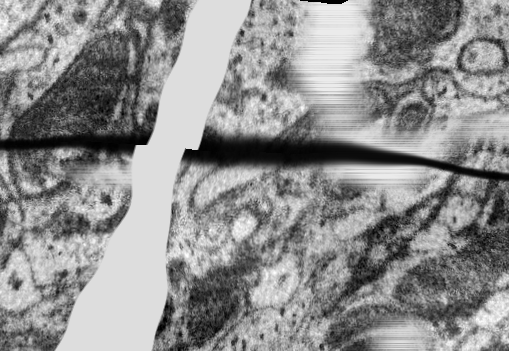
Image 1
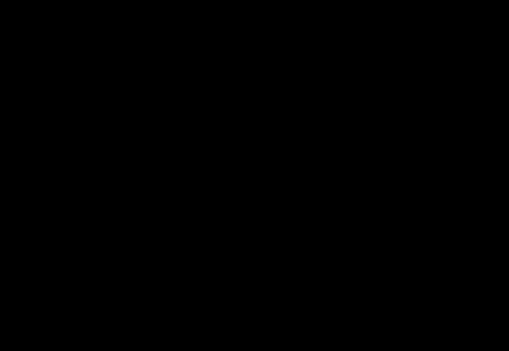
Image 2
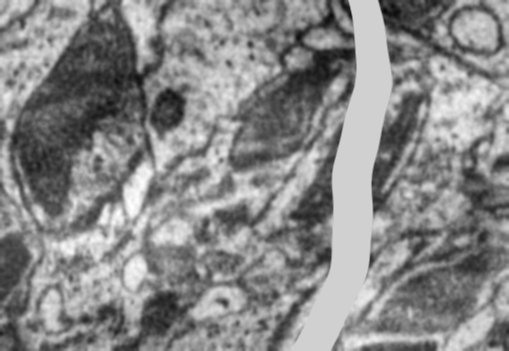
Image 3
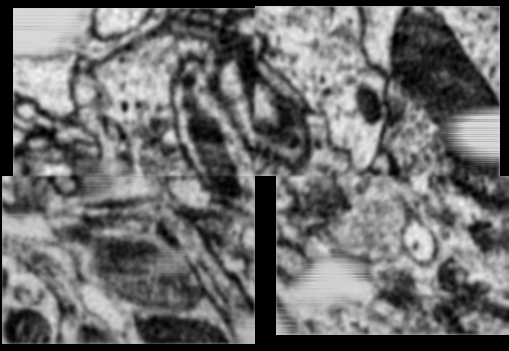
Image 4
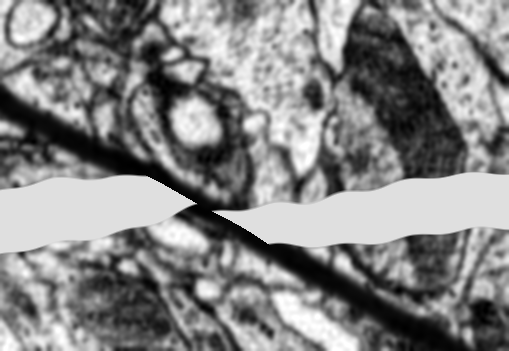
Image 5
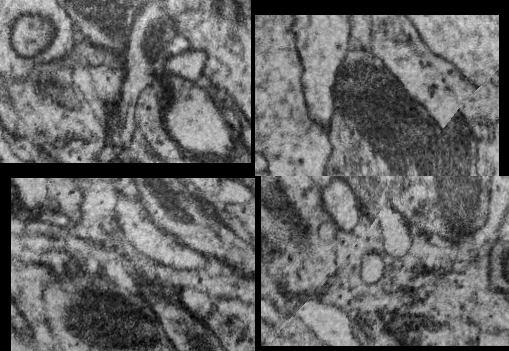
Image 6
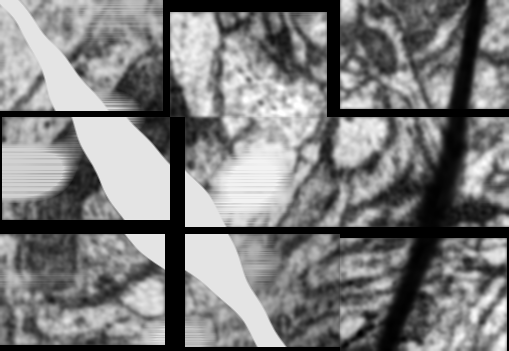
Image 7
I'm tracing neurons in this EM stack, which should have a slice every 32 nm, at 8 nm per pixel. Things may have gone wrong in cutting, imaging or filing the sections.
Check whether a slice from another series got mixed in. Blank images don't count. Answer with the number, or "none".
none

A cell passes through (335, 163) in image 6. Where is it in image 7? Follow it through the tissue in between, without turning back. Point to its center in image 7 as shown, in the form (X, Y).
(91, 205)

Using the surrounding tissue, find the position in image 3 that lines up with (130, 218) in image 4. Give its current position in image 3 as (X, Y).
(437, 251)

